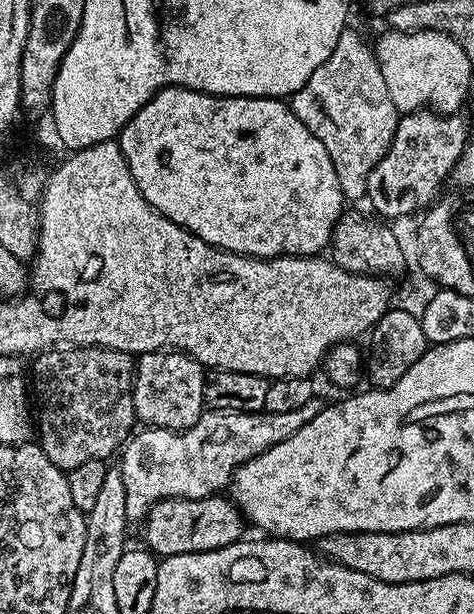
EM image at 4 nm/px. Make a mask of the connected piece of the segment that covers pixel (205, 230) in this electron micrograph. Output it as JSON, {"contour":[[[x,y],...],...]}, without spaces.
{"contour":[[[169,85],[167,89],[158,90],[149,103],[136,111],[133,119],[122,129],[117,142],[128,163],[132,179],[148,204],[172,223],[204,239],[204,243],[214,246],[215,249],[225,249],[227,253],[240,253],[263,259],[321,254],[331,244],[334,225],[344,212],[344,198],[334,160],[328,155],[324,143],[320,143],[320,139],[316,139],[316,135],[312,135],[312,131],[308,131],[304,123],[300,123],[300,119],[285,100],[276,97],[216,97],[213,93],[197,93],[195,89],[183,89],[181,85]]]}

